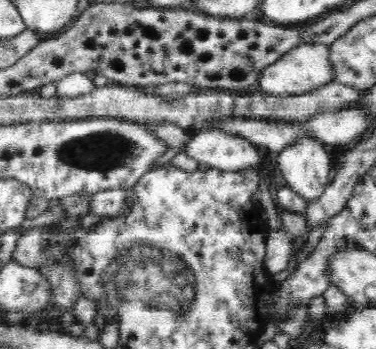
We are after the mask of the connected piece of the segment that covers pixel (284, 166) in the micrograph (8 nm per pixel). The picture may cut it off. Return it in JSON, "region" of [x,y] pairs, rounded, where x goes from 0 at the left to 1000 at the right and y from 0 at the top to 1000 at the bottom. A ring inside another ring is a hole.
{"region":[[[803,390],[787,413],[737,438],[737,481],[771,533],[814,582],[846,573],[883,513],[888,470],[862,413]]]}

